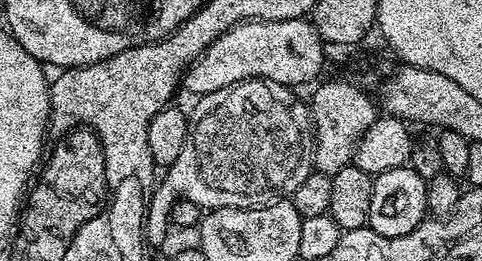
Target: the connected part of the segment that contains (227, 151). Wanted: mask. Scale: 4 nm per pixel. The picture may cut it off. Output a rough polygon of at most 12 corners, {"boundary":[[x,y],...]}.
{"boundary":[[254,77],[196,98],[163,179],[202,210],[292,198],[313,111]]}

